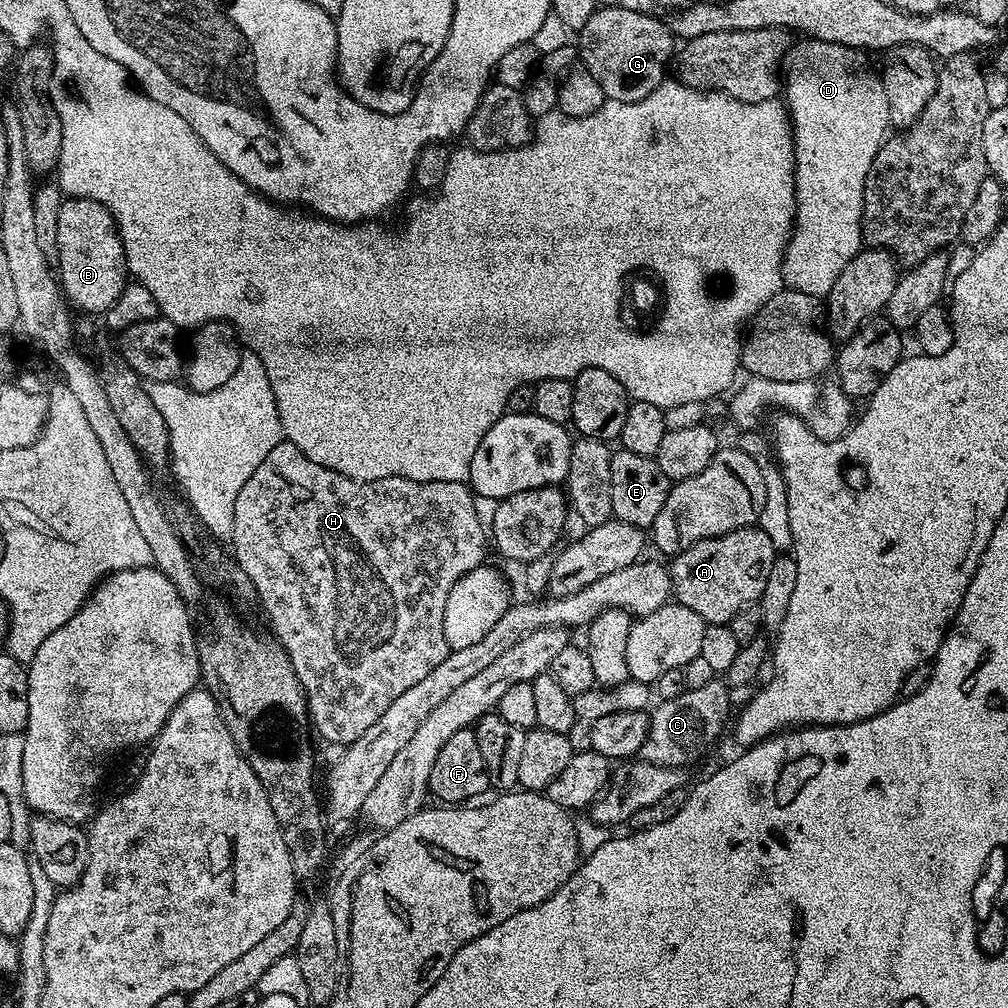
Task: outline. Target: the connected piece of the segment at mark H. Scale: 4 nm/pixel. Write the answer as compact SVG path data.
M283 442L266 455L262 464L247 479L238 493L234 507L233 532L230 537L230 548L240 569L250 578L256 591L255 599L260 600L268 620L272 623L271 631L286 650L290 662L294 666L300 685L304 688L304 697L308 699L310 724L315 735L329 744L352 744L382 714L394 698L406 694L410 686L415 686L439 666L448 657L449 646L444 633L444 615L446 614L446 598L450 598L450 590L458 578L470 574L470 570L481 567L484 560L484 536L486 540L486 524L480 521L478 503L471 487L465 482L414 482L410 478L395 476L381 480L355 480L346 478L346 474L338 474L326 466L318 466L318 462L310 462L298 446Z

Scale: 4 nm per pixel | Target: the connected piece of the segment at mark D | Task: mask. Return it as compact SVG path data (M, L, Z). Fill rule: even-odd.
M811 38L805 39L803 42L805 44L797 46L796 53L794 53L794 48L782 68L782 96L786 101L788 115L792 122L792 151L796 158L796 223L792 225L792 239L788 241L788 248L784 251L784 284L796 292L824 298L827 297L830 286L834 286L838 274L842 274L842 270L846 270L846 262L850 262L850 258L854 258L862 250L860 223L864 209L864 179L878 154L880 145L889 135L890 125L884 85L879 75L872 76L867 62L864 61L865 53L863 51L844 48L841 44L827 44Z

